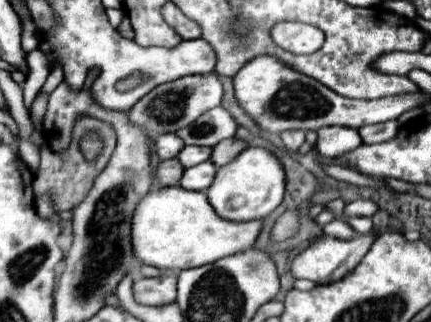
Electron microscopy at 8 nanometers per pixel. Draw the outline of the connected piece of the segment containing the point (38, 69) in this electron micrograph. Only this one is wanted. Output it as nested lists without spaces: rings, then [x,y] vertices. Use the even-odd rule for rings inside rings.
[[[31,51],[27,55],[27,67],[29,73],[27,73],[27,81],[23,83],[23,97],[24,104],[29,109],[49,75],[49,63],[41,51]]]

